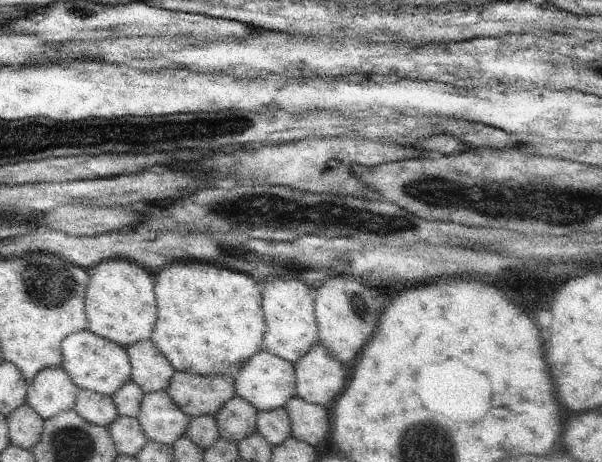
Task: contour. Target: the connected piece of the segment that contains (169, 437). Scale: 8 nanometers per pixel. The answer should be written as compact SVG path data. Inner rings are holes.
M163 389L144 393L138 420L148 441L173 446L179 437L186 435L190 417L175 405Z

